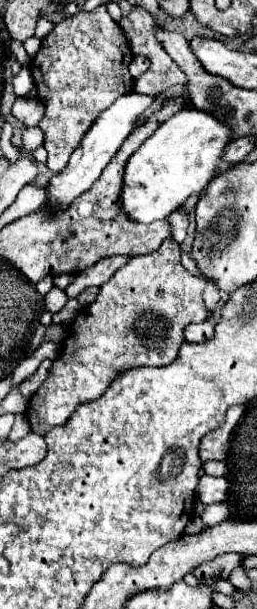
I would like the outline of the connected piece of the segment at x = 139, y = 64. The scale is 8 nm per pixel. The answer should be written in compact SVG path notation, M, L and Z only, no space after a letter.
M136 55L136 57L132 59L132 63L130 63L130 75L132 75L132 77L138 77L138 75L142 75L144 71L148 71L148 67L150 67L150 59L144 57L144 55Z

